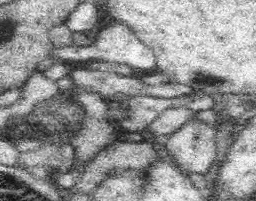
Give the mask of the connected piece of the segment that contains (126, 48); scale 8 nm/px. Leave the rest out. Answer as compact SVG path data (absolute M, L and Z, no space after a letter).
M113 21L110 26L104 27L96 34L96 37L97 41L95 45L77 46L73 42L70 46L52 46L45 58L56 59L58 61L90 61L92 59L101 58L102 60L108 60L110 62L128 64L134 69L157 70L157 60L154 51L150 50L126 24Z

